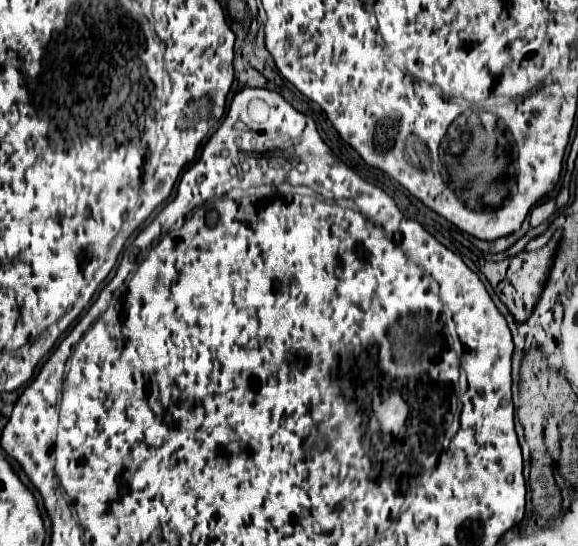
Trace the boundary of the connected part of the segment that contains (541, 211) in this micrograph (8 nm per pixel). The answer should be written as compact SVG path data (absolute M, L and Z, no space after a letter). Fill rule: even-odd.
M549 199L548 202L542 202L542 204L534 206L532 212L530 212L530 216L528 216L530 226L538 226L538 224L550 220L555 211L557 211L556 206L556 199Z

